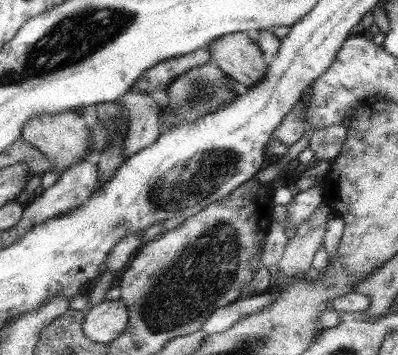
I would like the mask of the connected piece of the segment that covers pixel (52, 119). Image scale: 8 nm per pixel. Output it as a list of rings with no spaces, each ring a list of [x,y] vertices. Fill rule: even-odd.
[[[79,111],[59,112],[57,114],[39,114],[23,123],[19,139],[43,153],[52,164],[52,169],[60,172],[71,165],[91,159],[87,154],[89,148],[90,127],[85,124]]]

